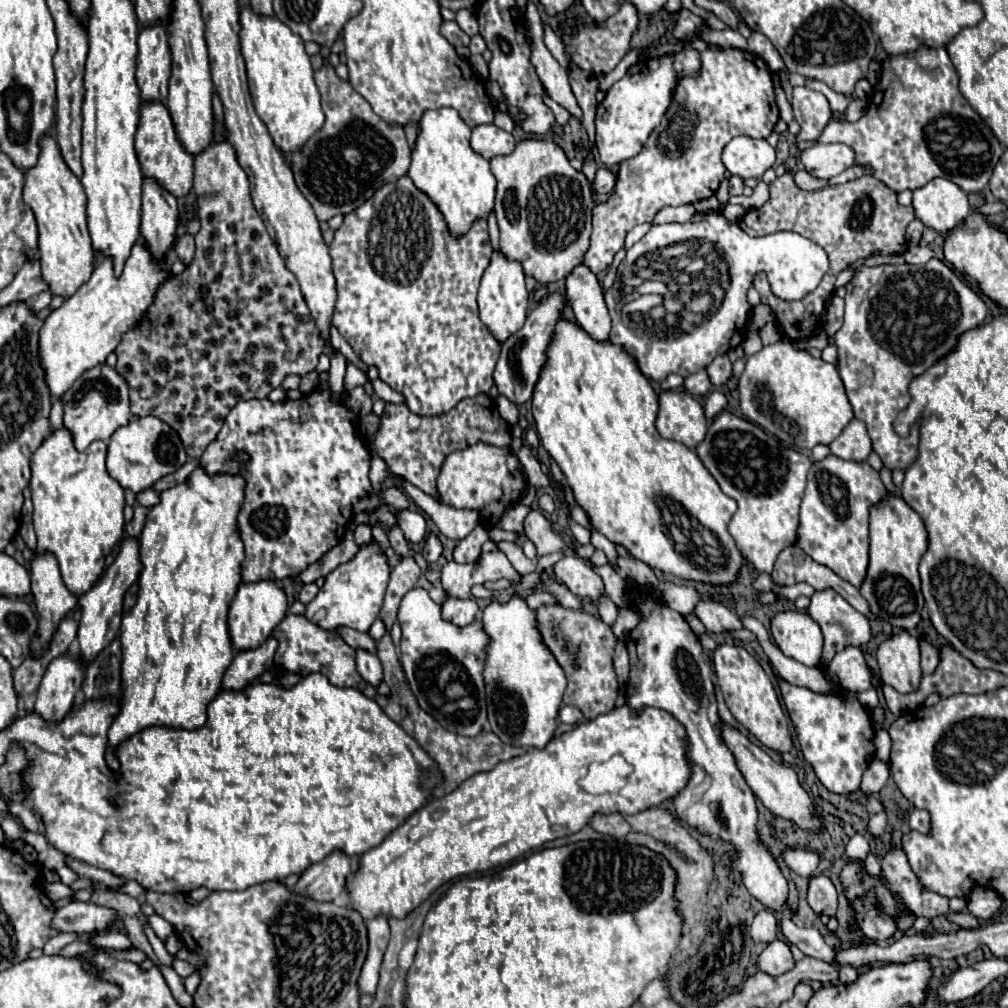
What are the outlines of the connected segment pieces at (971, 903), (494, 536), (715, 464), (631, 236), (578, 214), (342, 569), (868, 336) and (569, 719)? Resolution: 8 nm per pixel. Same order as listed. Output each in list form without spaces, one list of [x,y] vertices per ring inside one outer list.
[[[974,888],[970,892],[970,896],[966,898],[966,906],[976,918],[988,920],[1002,906],[1002,898],[998,896],[998,892],[990,890],[990,888]]]
[[[496,527],[491,528],[489,531],[489,537],[495,543],[499,541],[515,542],[518,536],[519,534],[516,532],[508,532]]]
[[[728,410],[720,412],[714,418],[704,442],[696,448],[696,454],[704,462],[708,472],[716,478],[722,492],[738,502],[738,510],[736,510],[732,522],[728,524],[728,530],[732,534],[732,538],[736,540],[738,550],[744,554],[744,558],[748,562],[754,564],[756,570],[772,572],[772,566],[774,566],[780,550],[796,544],[798,508],[800,508],[800,502],[802,502],[802,496],[806,490],[806,474],[812,468],[812,460],[806,454],[780,444],[774,436],[768,436],[756,424],[752,424],[744,418],[738,418],[738,416],[730,414]]]
[[[644,223],[634,227],[626,235],[624,248],[628,250],[630,247],[632,247],[636,242],[638,242],[646,234],[646,232],[648,232],[648,230],[650,230],[651,226],[652,226],[651,223]]]
[[[522,140],[510,156],[492,158],[490,168],[498,180],[494,212],[500,226],[500,252],[508,260],[518,260],[524,274],[536,278],[538,284],[564,280],[578,264],[584,262],[590,248],[594,200],[586,176],[570,166],[562,148],[544,140]]]
[[[376,542],[366,544],[350,562],[340,564],[334,572],[326,576],[326,582],[320,588],[320,592],[306,606],[304,616],[324,630],[336,630],[340,626],[348,626],[366,632],[378,618],[388,578],[390,578],[390,566],[386,556],[378,550]]]
[[[938,258],[922,266],[860,266],[846,290],[844,326],[834,334],[838,372],[854,416],[868,428],[874,452],[888,470],[906,470],[918,458],[920,420],[908,438],[900,438],[892,422],[910,402],[910,380],[954,352],[962,332],[984,324],[986,304]]]
[[[562,706],[560,708],[560,720],[566,724],[580,724],[580,722],[584,722],[584,716],[574,706]]]

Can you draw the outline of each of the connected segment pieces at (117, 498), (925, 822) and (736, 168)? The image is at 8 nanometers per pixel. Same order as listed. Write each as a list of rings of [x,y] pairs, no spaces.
[[[56,430],[52,432],[42,446],[32,454],[32,480],[30,480],[33,502],[33,527],[36,530],[38,546],[36,554],[42,556],[50,552],[60,566],[62,580],[66,588],[74,594],[86,594],[106,566],[106,556],[120,544],[122,538],[122,524],[124,524],[124,490],[122,486],[110,478],[106,472],[106,444],[104,442],[92,442],[90,448],[84,452],[78,452],[72,444],[72,436],[68,430]]]
[[[912,810],[910,818],[908,818],[908,826],[912,830],[926,834],[930,830],[930,814],[926,810]]]
[[[738,136],[730,140],[722,152],[726,170],[740,178],[762,178],[764,172],[774,166],[776,150],[766,140],[754,140]]]

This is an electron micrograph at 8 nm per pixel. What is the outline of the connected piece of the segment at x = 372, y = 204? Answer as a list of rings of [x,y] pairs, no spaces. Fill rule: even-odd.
[[[402,176],[398,182],[378,188],[370,200],[344,216],[330,244],[330,256],[338,290],[334,326],[362,362],[376,366],[380,378],[406,398],[410,412],[440,416],[460,400],[492,388],[498,346],[480,322],[476,304],[478,284],[492,256],[486,220],[474,222],[466,236],[452,238],[436,204],[408,176]]]

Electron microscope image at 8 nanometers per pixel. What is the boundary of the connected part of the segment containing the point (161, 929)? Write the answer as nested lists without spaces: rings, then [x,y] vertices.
[[[154,914],[154,916],[150,916],[148,918],[148,922],[150,922],[150,926],[152,926],[152,930],[156,932],[156,936],[162,940],[162,942],[166,942],[172,934],[174,934],[174,928],[172,928],[172,924],[168,924],[164,918],[160,918],[158,914]]]

